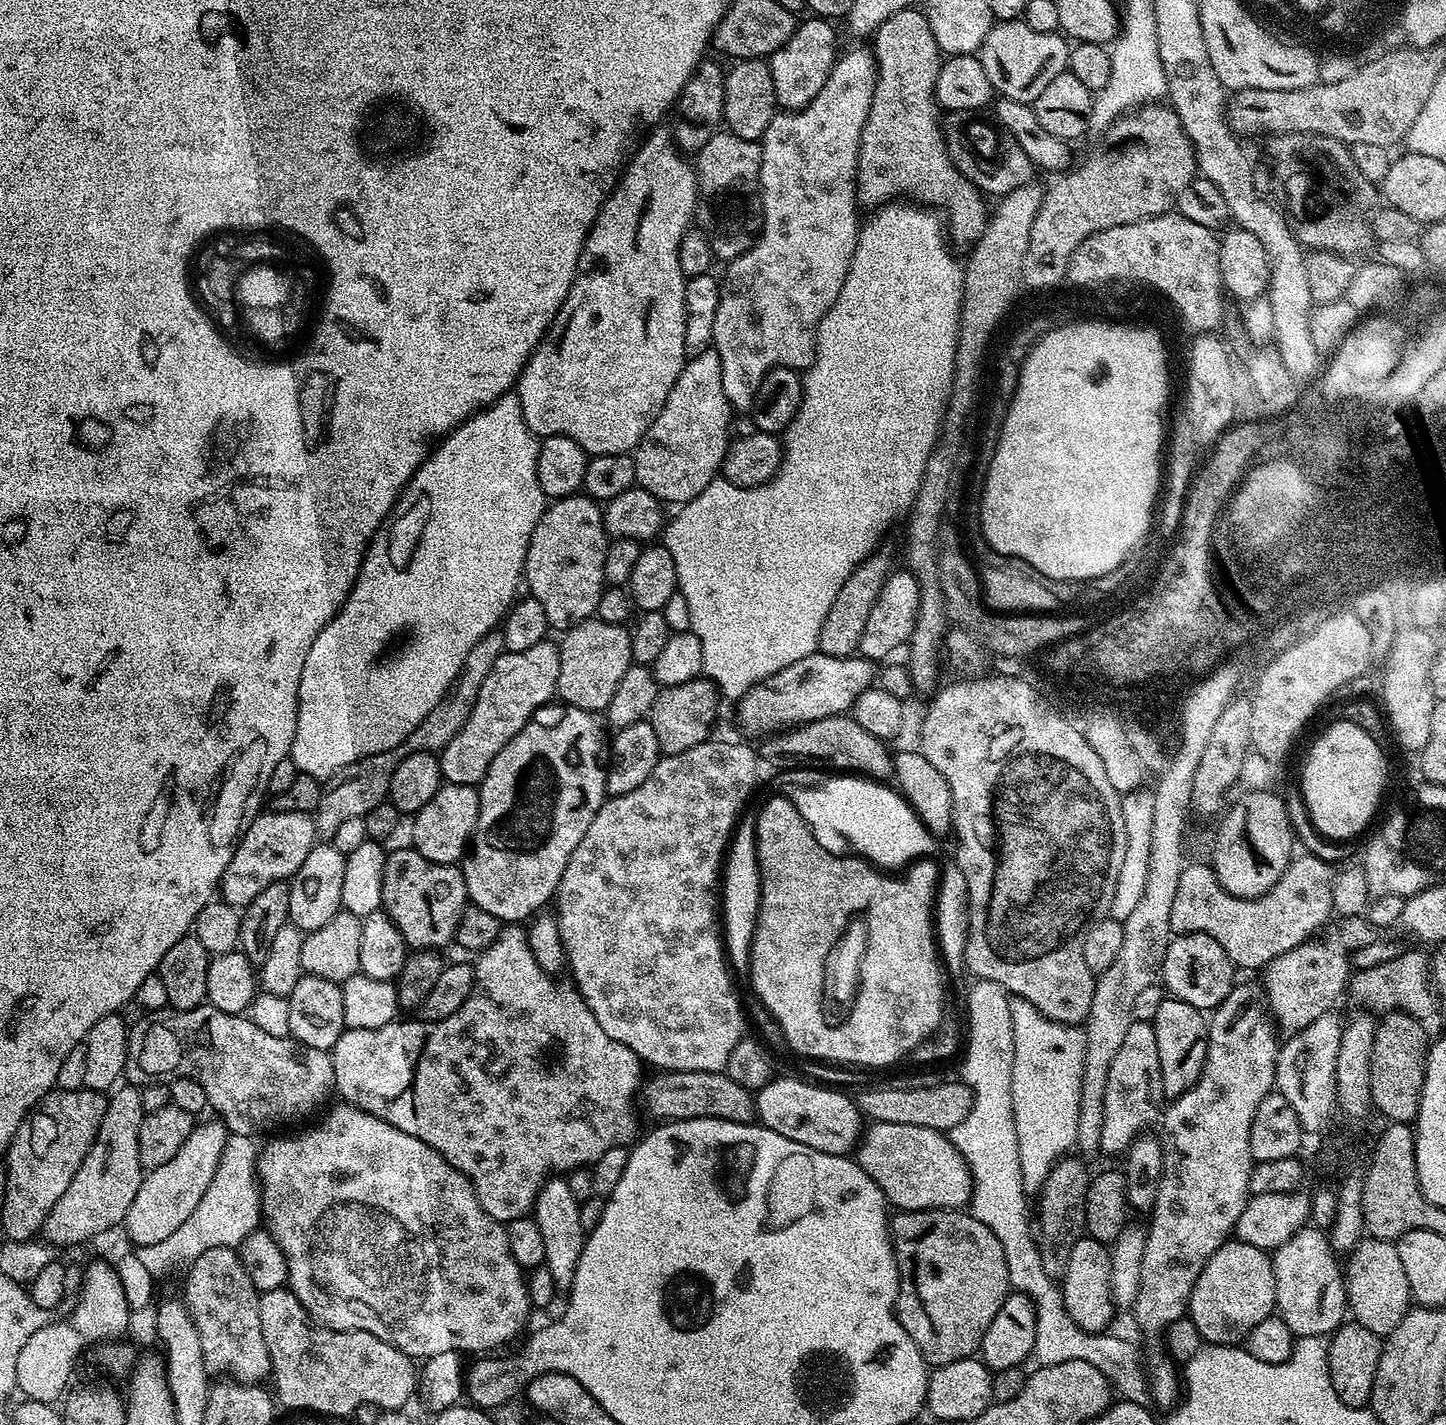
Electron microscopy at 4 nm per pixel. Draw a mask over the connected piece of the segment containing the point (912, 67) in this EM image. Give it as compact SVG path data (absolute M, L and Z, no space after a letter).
M919 7L898 10L898 14L886 18L886 22L876 28L870 47L876 56L876 85L874 102L864 123L858 150L857 201L863 207L865 204L868 210L875 210L897 198L917 196L912 198L933 209L945 208L948 211L946 228L953 245L975 244L984 232L984 227L988 225L990 208L989 205L984 205L985 197L980 189L956 169L954 162L950 162L950 154L944 145L944 135L940 133L942 116L936 103L936 79L942 63L942 53L938 42L934 42L934 30L930 30L927 15Z

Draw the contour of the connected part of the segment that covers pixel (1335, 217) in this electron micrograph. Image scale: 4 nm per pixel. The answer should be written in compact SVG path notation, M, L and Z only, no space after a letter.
M1281 132L1269 135L1266 143L1268 143L1268 160L1272 163L1270 172L1275 183L1276 180L1280 183L1280 192L1284 195L1282 208L1299 244L1314 252L1333 252L1349 258L1356 258L1359 252L1366 251L1371 244L1373 247L1370 213L1377 207L1378 188L1360 173L1358 166L1354 166L1352 149L1349 145L1334 138L1326 138L1322 134Z

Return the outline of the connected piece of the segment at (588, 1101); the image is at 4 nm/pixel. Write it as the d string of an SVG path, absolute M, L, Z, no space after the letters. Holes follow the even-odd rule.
M512 922L501 927L500 934L487 950L479 953L475 957L474 967L476 977L474 986L470 990L470 998L450 1014L450 1018L441 1020L413 1020L401 1019L382 1026L377 1032L374 1030L354 1030L345 1028L344 1033L334 1042L330 1049L332 1061L334 1062L334 1078L336 1079L336 1092L339 1099L345 1104L355 1104L363 1112L374 1114L390 1126L398 1126L406 1134L414 1134L426 1146L433 1148L454 1170L458 1170L472 1184L472 1189L476 1192L478 1202L482 1202L482 1210L490 1214L490 1218L501 1222L507 1222L514 1218L522 1218L529 1215L536 1207L536 1199L540 1193L540 1188L549 1178L557 1174L567 1174L573 1172L575 1168L587 1168L596 1163L606 1150L623 1148L631 1145L637 1139L636 1136L636 1108L632 1105L632 1099L637 1099L642 1088L642 1081L646 1076L646 1068L630 1050L630 1046L622 1046L622 1042L614 1042L598 1026L598 1018L586 1006L582 994L571 983L559 984L559 979L553 978L549 973L538 966L534 954L528 945L528 933L519 923ZM548 1044L560 1044L560 1061L547 1068L544 1065L543 1056L548 1052Z

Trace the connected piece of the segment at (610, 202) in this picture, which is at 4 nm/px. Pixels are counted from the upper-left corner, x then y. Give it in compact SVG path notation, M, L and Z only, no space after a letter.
M652 130L648 136L648 141L641 143L639 147L633 151L630 159L627 161L626 167L620 173L619 180L616 181L616 187L608 193L604 200L604 205L600 207L600 212L596 215L596 220L592 223L592 229L588 231L588 236L584 239L584 248L580 251L580 261L576 267L576 277L570 286L570 294L566 294L566 298L562 302L562 306L558 310L558 314L553 318L552 325L549 326L548 331L545 332L543 340L540 345L532 352L532 357L526 362L526 366L520 372L520 378L514 385L514 391L517 398L522 402L522 418L526 418L526 426L530 429L537 438L546 436L565 436L566 438L574 438L574 442L578 442L578 446L582 446L582 450L588 453L589 457L597 456L598 454L622 454L623 452L631 453L639 444L640 440L646 434L646 430L650 426L650 422L654 422L654 418L658 418L658 414L662 410L662 406L666 402L666 398L670 394L670 390L674 390L674 386L678 382L678 374L682 374L684 369L685 355L684 343L686 342L686 277L682 270L682 262L678 260L678 252L680 250L680 243L682 238L693 227L694 217L696 214L696 195L698 194L698 182L696 181L696 169L693 161L689 159L685 153L681 152L676 147L671 131L664 130L664 132L656 132L660 130Z

